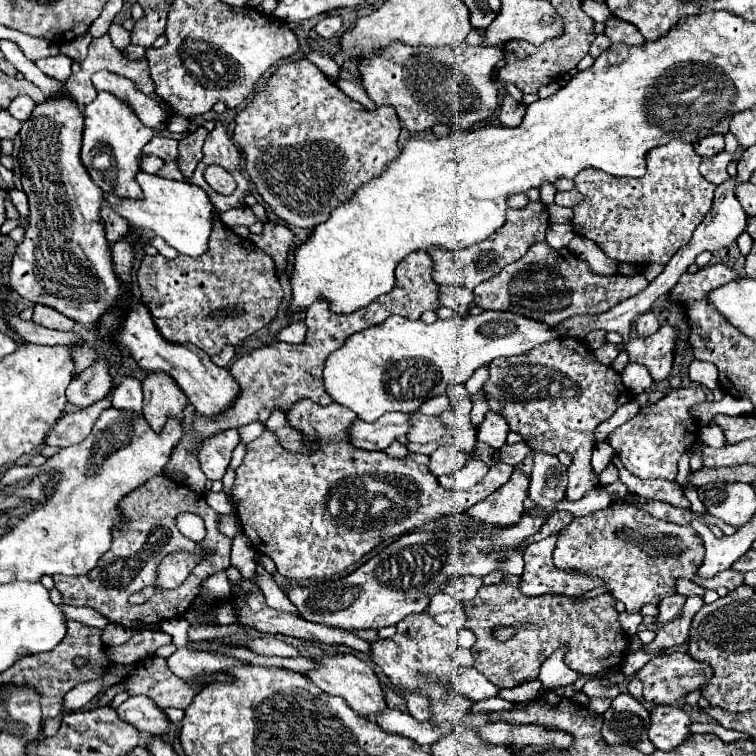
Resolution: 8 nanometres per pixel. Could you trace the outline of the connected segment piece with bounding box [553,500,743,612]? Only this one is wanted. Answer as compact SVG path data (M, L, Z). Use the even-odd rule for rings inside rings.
M613 500L603 512L595 512L585 518L573 518L571 524L559 532L553 560L555 560L555 566L559 566L559 570L571 570L591 578L603 578L613 598L627 606L627 612L639 612L641 606L645 604L659 604L663 598L673 596L675 582L679 578L687 578L707 590L717 590L719 586L725 586L727 590L735 590L743 584L743 572L737 572L737 570L725 570L715 574L713 578L699 578L697 570L703 564L703 554L705 554L703 540L691 526L679 526L667 520L657 520L645 510L639 510L629 502Z

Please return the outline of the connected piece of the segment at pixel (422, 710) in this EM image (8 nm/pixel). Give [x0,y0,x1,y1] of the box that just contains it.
[403,693,431,722]

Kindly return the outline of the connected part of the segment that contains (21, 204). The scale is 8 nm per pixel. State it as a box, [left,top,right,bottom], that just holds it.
[9,188,29,216]

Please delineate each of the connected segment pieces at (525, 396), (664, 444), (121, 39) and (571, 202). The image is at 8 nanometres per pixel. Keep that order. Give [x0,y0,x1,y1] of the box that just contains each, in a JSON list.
[[483,338,633,501],[607,388,705,480],[109,22,129,50],[555,190,583,208]]

